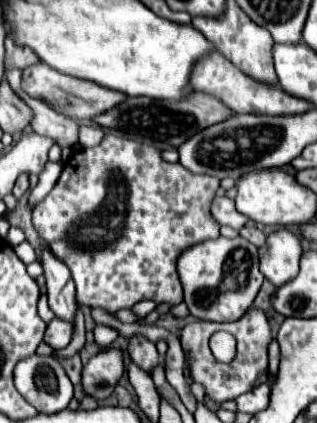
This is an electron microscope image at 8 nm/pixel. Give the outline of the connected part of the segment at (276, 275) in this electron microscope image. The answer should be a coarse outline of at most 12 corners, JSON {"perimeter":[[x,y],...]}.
{"perimeter":[[276,230],[260,272],[276,288],[298,276],[300,236]]}

